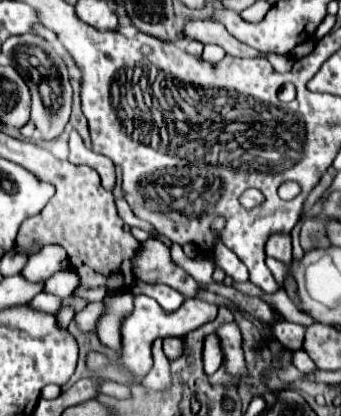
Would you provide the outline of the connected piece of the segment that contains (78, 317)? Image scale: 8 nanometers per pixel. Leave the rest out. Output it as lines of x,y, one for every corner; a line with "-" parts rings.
88,303
82,311
74,315
74,321
82,333
96,333
96,325
104,315
104,303

